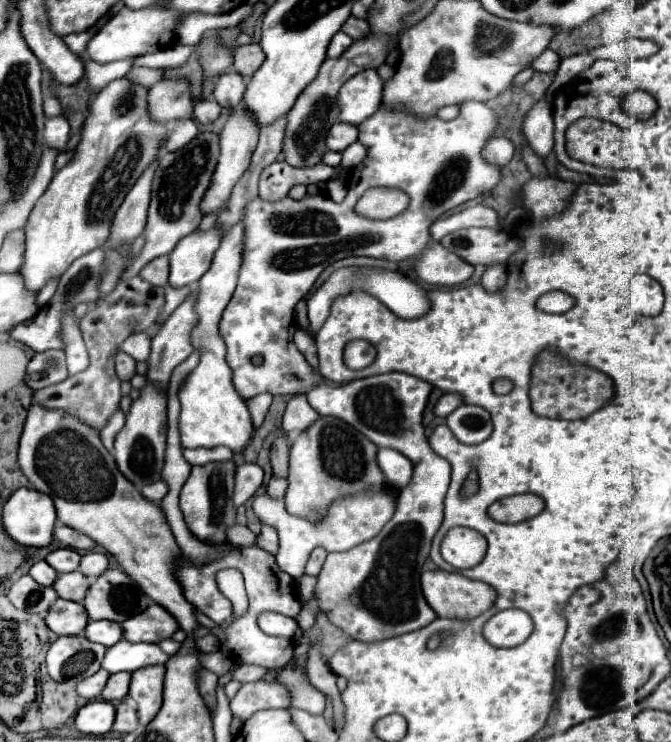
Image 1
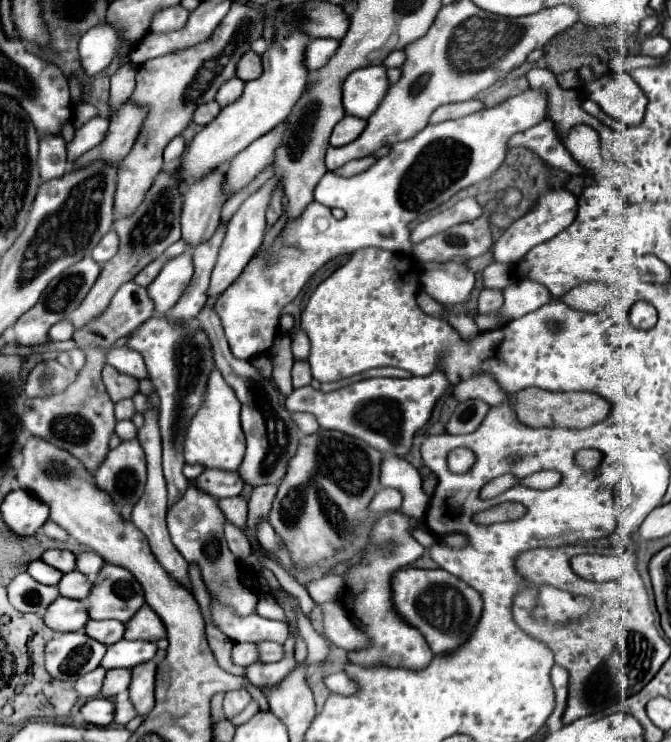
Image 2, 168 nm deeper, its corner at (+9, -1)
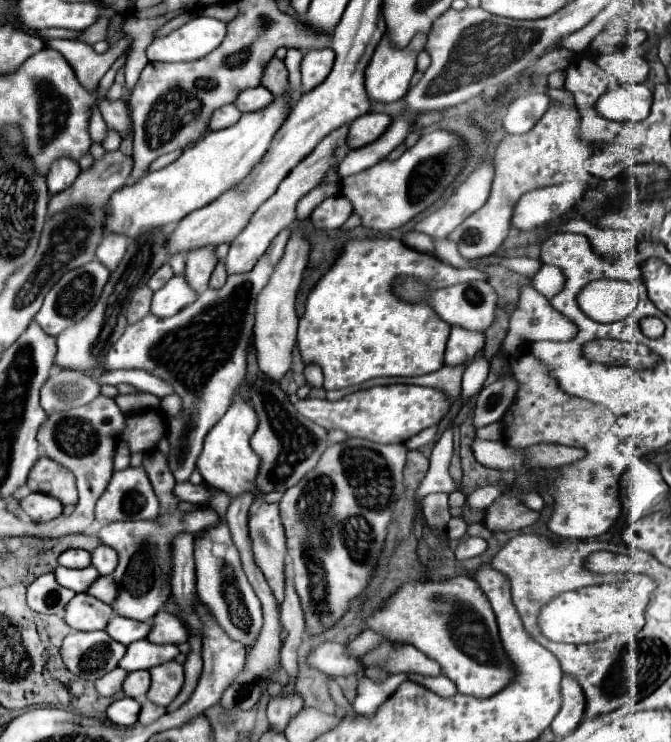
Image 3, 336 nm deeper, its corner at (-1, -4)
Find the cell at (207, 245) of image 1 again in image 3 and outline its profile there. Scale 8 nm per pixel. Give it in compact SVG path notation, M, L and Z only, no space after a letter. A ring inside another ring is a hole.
M174 275L160 291L152 297L150 313L156 317L170 317L194 303L196 293L188 287L186 279L182 275Z

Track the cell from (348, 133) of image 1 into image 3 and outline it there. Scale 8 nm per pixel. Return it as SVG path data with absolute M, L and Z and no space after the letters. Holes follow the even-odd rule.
M366 113L350 123L350 135L348 135L348 147L358 149L372 141L376 141L392 123L392 117L382 113Z

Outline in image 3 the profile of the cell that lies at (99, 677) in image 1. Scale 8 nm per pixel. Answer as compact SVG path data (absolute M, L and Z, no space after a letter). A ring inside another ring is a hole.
M116 667L114 671L106 673L104 677L100 677L100 679L96 681L98 693L100 693L102 697L114 697L114 695L118 695L120 689L122 689L122 683L124 683L124 679L126 679L126 675L128 675L128 673L122 671L122 667Z

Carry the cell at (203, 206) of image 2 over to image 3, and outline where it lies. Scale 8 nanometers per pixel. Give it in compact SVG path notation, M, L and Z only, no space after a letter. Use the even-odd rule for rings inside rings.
M202 247L188 253L184 279L196 293L208 287L208 279L216 267L216 261L218 257L214 255L214 247Z

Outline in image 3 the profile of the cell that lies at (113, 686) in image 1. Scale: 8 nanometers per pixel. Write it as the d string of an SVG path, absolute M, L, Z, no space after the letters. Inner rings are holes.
M132 671L124 681L124 693L134 699L146 697L150 687L150 673L148 671Z

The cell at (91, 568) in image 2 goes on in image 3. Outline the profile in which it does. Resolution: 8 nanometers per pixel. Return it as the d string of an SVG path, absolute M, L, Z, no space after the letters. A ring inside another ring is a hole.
M100 543L100 545L92 551L92 565L94 565L102 575L112 575L112 571L114 571L116 565L118 565L118 553L116 553L112 547Z

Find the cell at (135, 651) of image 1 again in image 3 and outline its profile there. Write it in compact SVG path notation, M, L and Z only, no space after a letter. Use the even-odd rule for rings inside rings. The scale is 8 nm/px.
M144 639L128 645L128 651L118 665L126 671L149 670L150 667L176 659L178 653L180 649L176 645L154 645Z

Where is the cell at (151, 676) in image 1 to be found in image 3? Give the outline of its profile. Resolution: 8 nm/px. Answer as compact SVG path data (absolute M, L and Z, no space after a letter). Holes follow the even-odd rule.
M168 661L150 669L152 685L148 689L148 699L156 705L168 707L184 685L184 667L176 661Z

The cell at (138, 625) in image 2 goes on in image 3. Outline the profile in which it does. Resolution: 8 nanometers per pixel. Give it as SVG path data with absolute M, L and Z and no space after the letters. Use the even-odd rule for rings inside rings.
M162 609L152 619L152 631L148 635L148 641L160 643L160 645L166 645L166 643L180 645L180 643L188 641L188 631L186 631L184 623L176 615Z

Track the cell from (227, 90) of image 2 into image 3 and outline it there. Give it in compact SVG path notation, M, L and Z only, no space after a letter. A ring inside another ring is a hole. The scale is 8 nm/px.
M252 87L252 89L244 89L238 99L236 99L236 107L242 113L254 113L254 111L262 111L262 107L268 107L274 101L274 95L270 91L266 91L266 87Z

